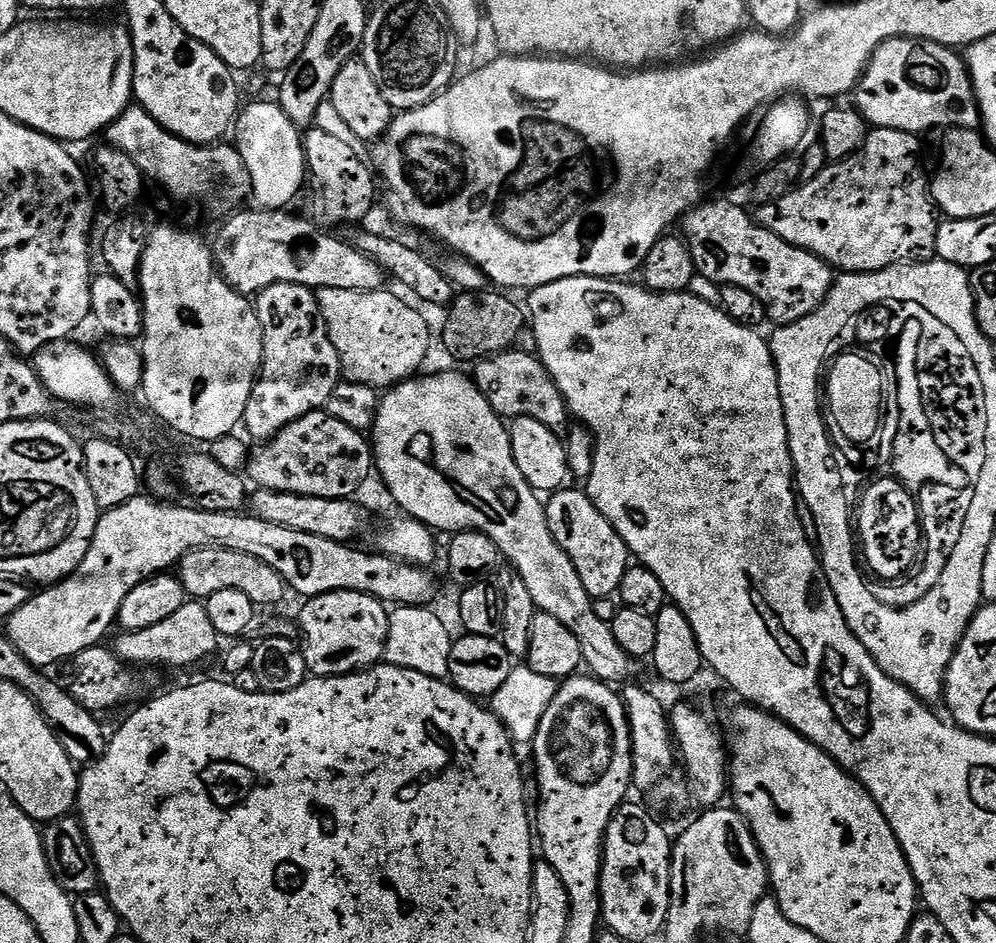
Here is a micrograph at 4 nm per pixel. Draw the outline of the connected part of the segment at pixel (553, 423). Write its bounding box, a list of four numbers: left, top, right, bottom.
[474,350,570,437]

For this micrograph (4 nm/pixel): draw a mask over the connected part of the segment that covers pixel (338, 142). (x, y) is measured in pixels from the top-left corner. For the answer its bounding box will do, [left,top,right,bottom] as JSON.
[303,126,374,225]

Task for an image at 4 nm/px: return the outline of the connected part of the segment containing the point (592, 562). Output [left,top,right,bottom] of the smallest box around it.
[546,486,630,601]

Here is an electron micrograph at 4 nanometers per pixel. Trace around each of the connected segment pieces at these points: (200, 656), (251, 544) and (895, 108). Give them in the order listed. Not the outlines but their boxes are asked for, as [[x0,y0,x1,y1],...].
[[114,602,218,668],[8,494,436,670],[854,36,980,134]]

